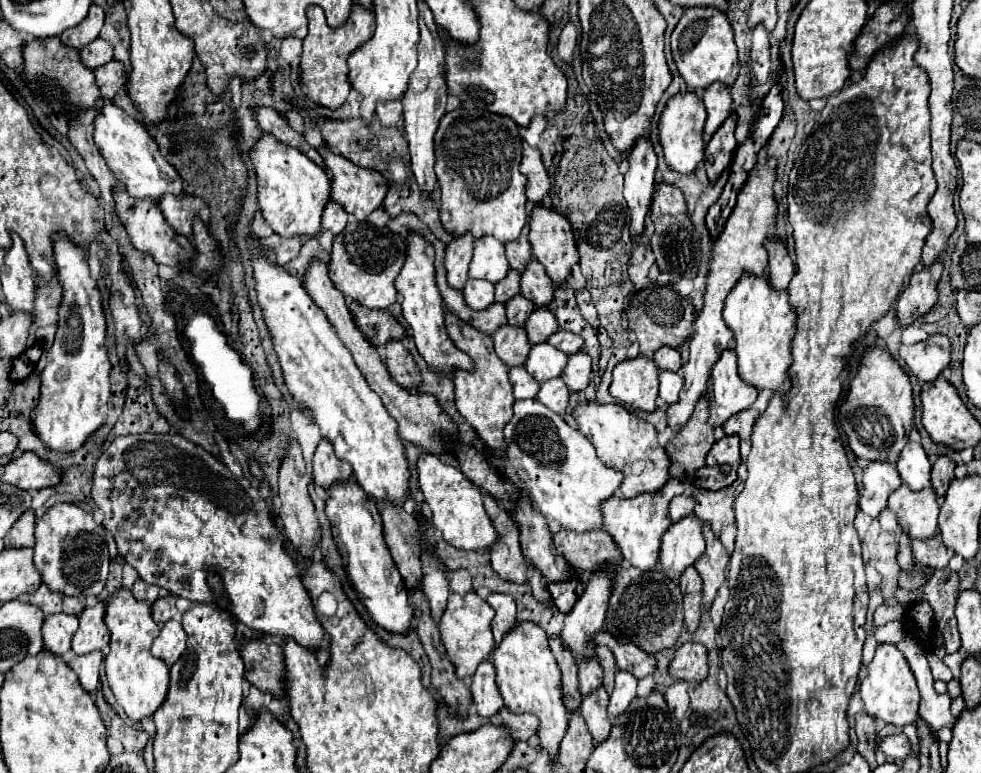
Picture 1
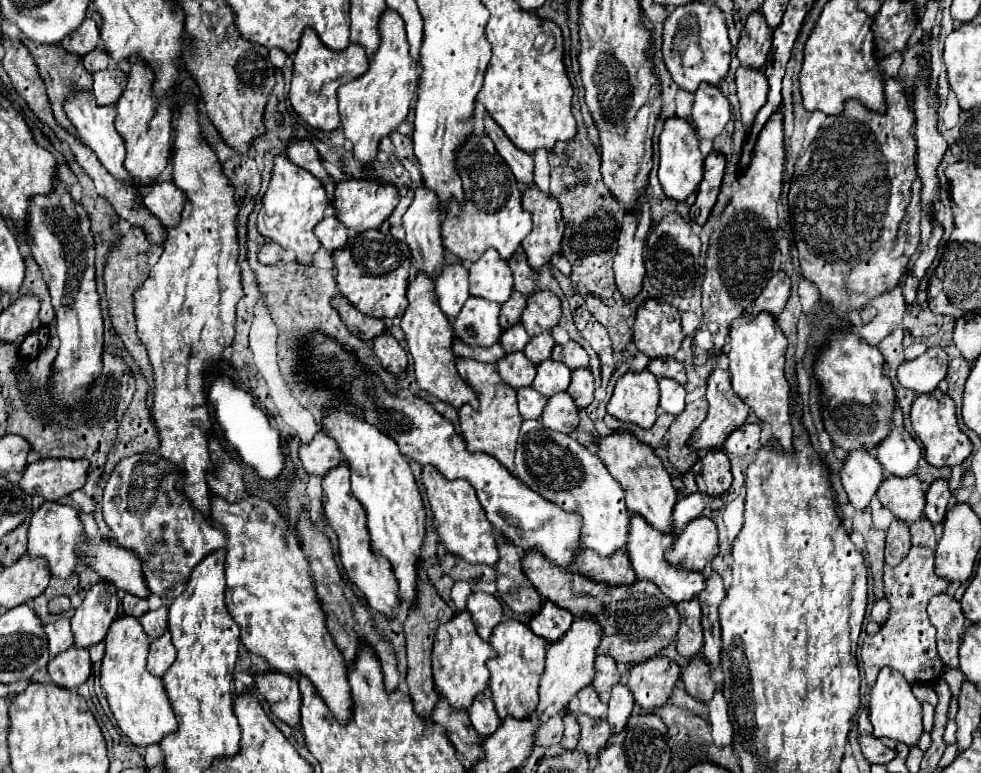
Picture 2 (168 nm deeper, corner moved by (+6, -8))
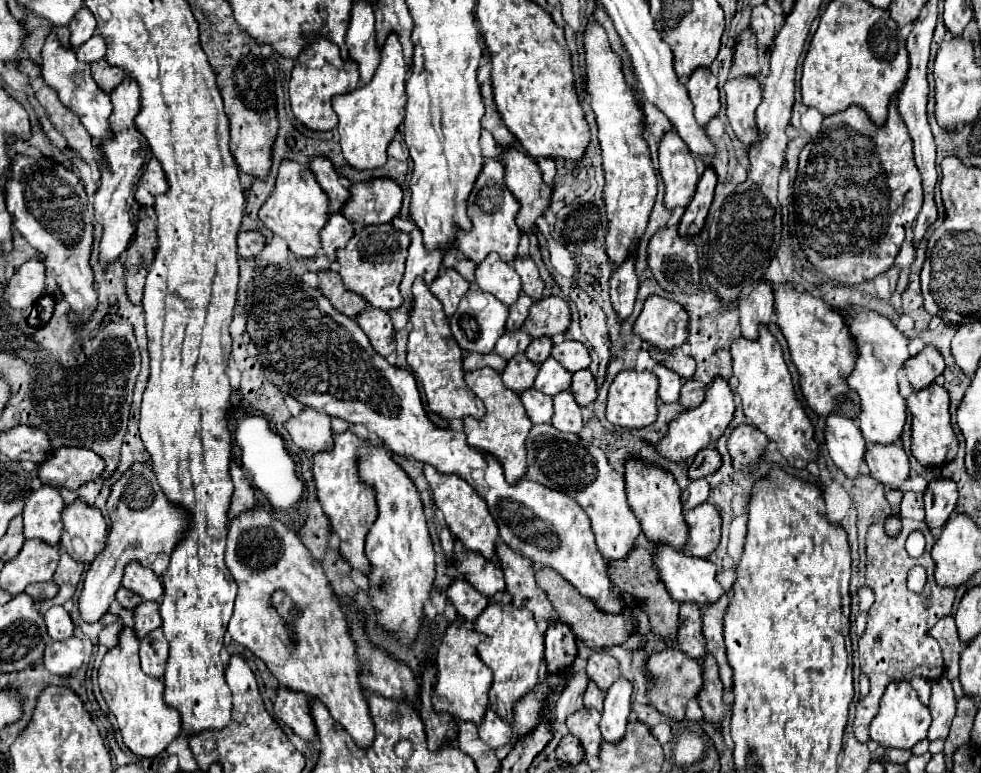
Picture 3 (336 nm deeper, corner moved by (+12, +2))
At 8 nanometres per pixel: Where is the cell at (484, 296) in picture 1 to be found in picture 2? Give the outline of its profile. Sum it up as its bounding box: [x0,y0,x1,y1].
[453,297,503,347]

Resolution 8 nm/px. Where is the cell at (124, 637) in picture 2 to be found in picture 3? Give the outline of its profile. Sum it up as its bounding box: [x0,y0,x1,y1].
[99,627,181,757]

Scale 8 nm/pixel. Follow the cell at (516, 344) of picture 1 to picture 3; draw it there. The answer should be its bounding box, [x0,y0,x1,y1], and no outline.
[501,353,539,393]

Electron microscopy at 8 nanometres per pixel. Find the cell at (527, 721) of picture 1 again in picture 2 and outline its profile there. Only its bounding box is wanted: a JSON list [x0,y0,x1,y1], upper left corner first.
[537,713,563,745]

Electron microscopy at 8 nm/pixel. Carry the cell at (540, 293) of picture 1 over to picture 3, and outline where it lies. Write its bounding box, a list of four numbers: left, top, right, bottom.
[523,295,571,337]

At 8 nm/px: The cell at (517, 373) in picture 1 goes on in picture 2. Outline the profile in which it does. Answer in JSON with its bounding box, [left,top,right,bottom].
[517,387,547,419]

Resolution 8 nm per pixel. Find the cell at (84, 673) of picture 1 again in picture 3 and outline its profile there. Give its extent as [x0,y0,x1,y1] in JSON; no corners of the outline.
[43,637,85,675]

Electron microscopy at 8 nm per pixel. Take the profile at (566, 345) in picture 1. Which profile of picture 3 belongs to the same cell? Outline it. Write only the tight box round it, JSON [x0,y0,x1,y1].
[551,341,589,373]

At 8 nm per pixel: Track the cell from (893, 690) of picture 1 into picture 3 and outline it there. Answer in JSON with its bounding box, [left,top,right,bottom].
[869,681,931,749]

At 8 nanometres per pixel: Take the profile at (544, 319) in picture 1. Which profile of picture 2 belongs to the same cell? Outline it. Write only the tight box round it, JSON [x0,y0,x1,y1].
[523,333,555,365]

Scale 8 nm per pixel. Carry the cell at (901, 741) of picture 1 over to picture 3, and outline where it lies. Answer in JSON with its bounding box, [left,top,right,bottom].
[853,517,955,743]

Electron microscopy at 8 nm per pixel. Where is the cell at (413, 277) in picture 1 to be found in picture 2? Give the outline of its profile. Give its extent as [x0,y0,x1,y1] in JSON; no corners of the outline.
[401,275,479,409]

